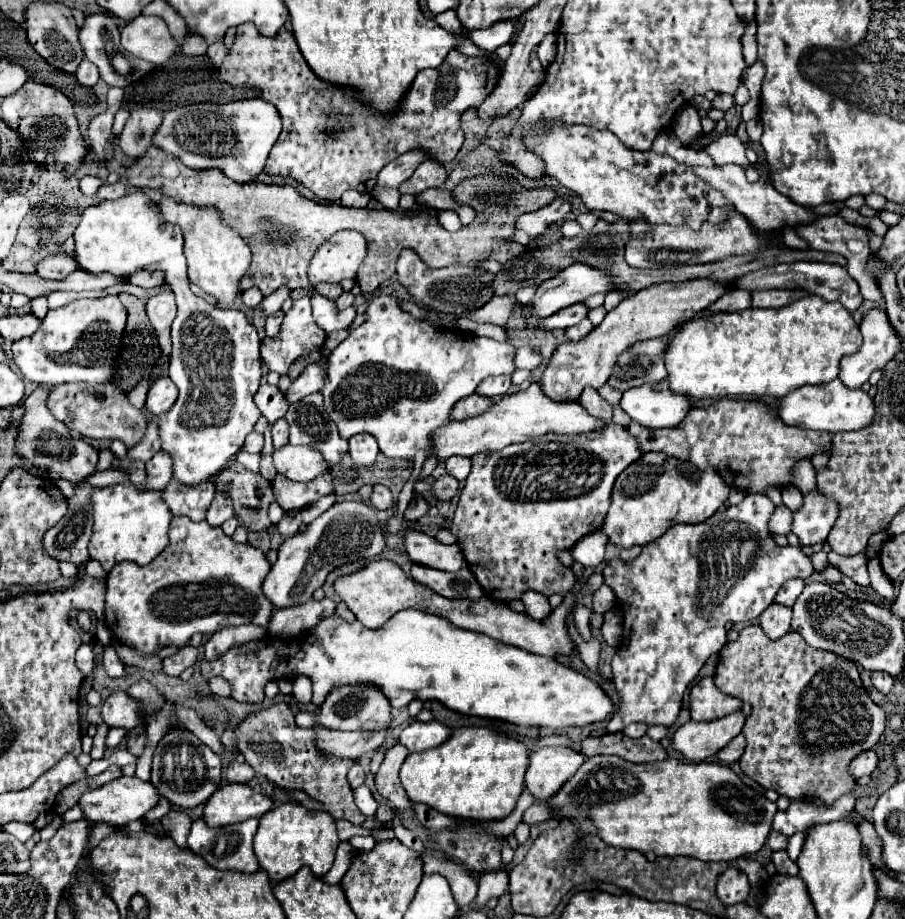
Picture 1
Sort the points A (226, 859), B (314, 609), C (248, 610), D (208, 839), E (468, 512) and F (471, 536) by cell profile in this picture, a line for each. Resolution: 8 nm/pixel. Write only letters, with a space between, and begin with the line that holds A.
A D
B
C
E F

